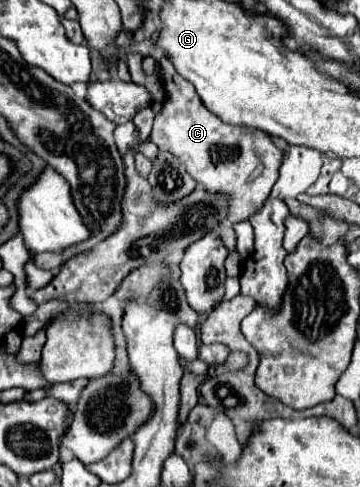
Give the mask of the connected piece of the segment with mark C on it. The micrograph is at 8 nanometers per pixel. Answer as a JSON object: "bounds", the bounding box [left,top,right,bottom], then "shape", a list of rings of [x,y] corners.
{"bounds":[150,57,284,223],"shape":[[[162,57],[160,65],[162,65],[162,83],[164,83],[168,99],[166,99],[164,109],[154,119],[154,129],[150,135],[152,143],[156,143],[160,151],[168,151],[168,153],[176,155],[186,165],[186,171],[190,173],[190,177],[198,185],[202,185],[208,193],[220,193],[220,195],[228,197],[228,221],[230,223],[246,221],[250,217],[250,213],[254,213],[254,209],[258,209],[258,205],[262,205],[262,201],[266,201],[266,197],[270,197],[272,185],[278,179],[278,169],[282,165],[284,151],[274,145],[274,141],[270,139],[268,133],[262,133],[262,131],[250,129],[250,127],[236,127],[236,125],[222,123],[214,113],[210,113],[202,105],[198,93],[194,93],[194,87],[176,73],[174,65],[170,65],[170,61],[166,61],[166,57]]]}

